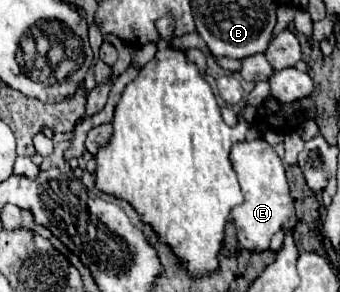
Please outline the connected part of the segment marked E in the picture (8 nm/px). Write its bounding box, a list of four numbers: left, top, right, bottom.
[229,139,295,251]

